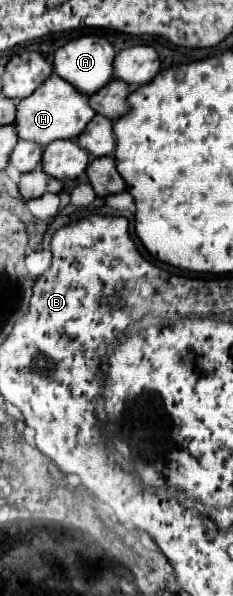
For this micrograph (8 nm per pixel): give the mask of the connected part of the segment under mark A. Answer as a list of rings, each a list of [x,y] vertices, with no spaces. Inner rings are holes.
[[[87,35],[73,39],[55,51],[53,73],[69,81],[75,89],[81,89],[81,93],[95,93],[113,79],[113,59],[115,59],[115,49],[107,39]]]

